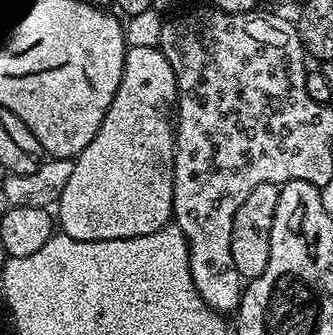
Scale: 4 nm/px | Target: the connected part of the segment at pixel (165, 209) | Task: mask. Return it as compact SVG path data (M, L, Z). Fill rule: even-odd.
M129 47L126 71L118 95L104 116L101 128L74 158L72 177L56 203L56 222L72 240L124 240L156 232L171 225L174 217L174 148L178 85L172 64L154 47Z

